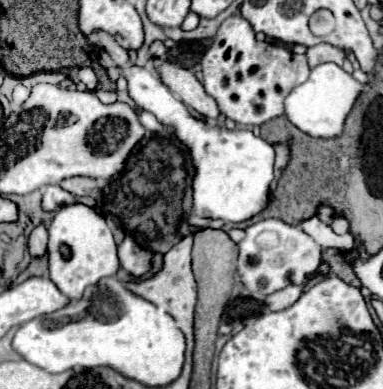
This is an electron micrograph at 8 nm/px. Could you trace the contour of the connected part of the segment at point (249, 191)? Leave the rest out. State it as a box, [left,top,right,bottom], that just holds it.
[87,31,275,223]

